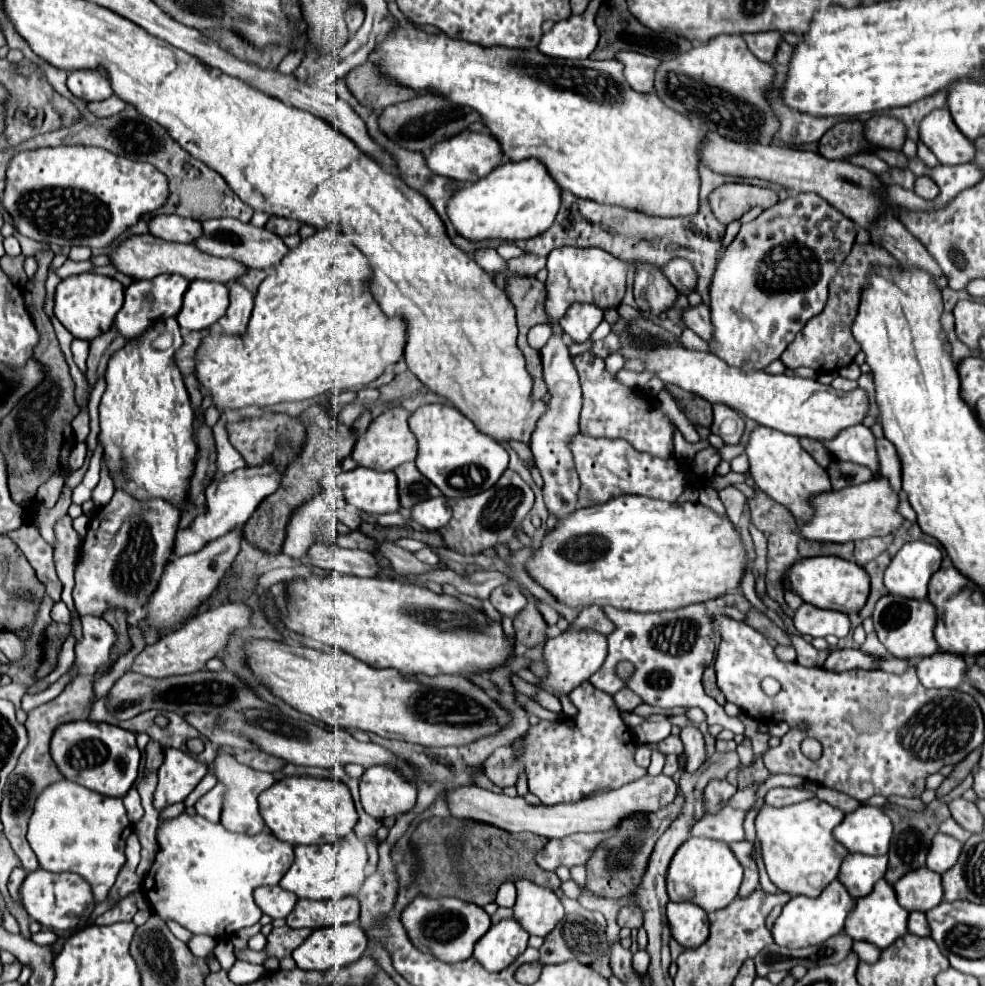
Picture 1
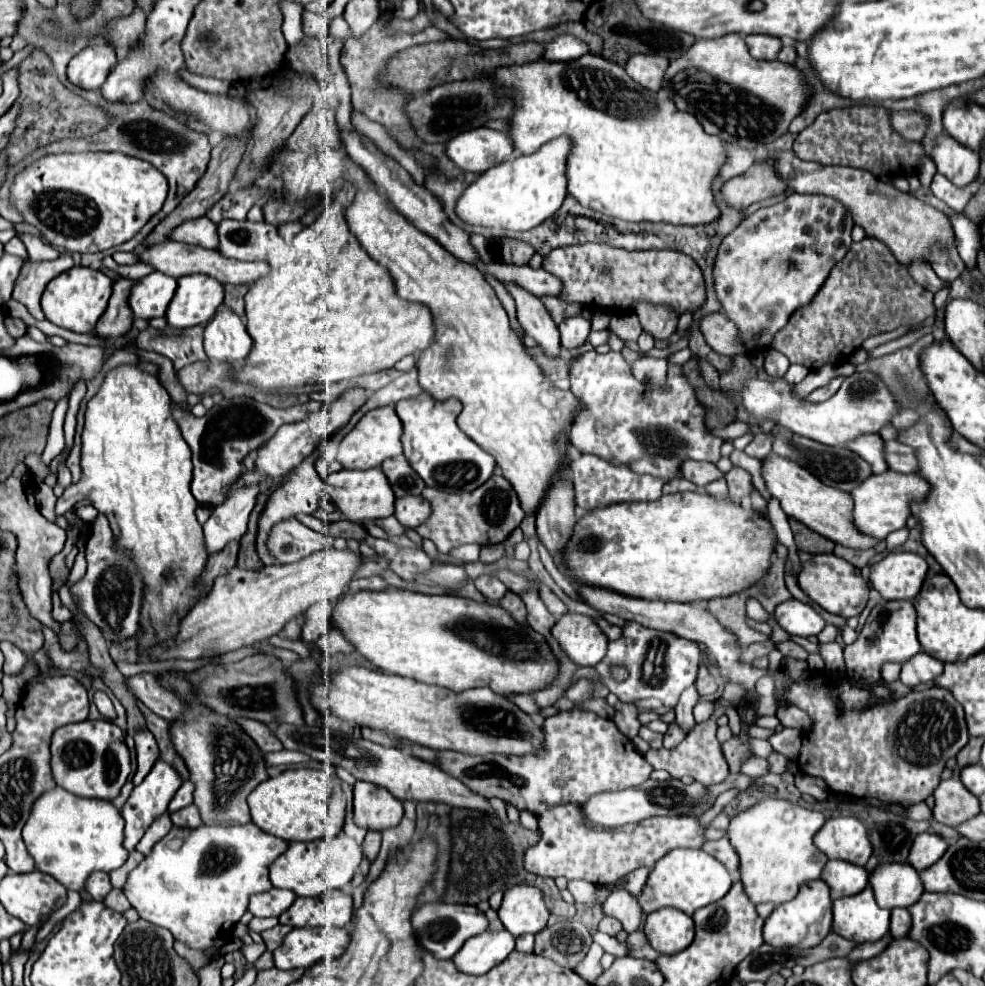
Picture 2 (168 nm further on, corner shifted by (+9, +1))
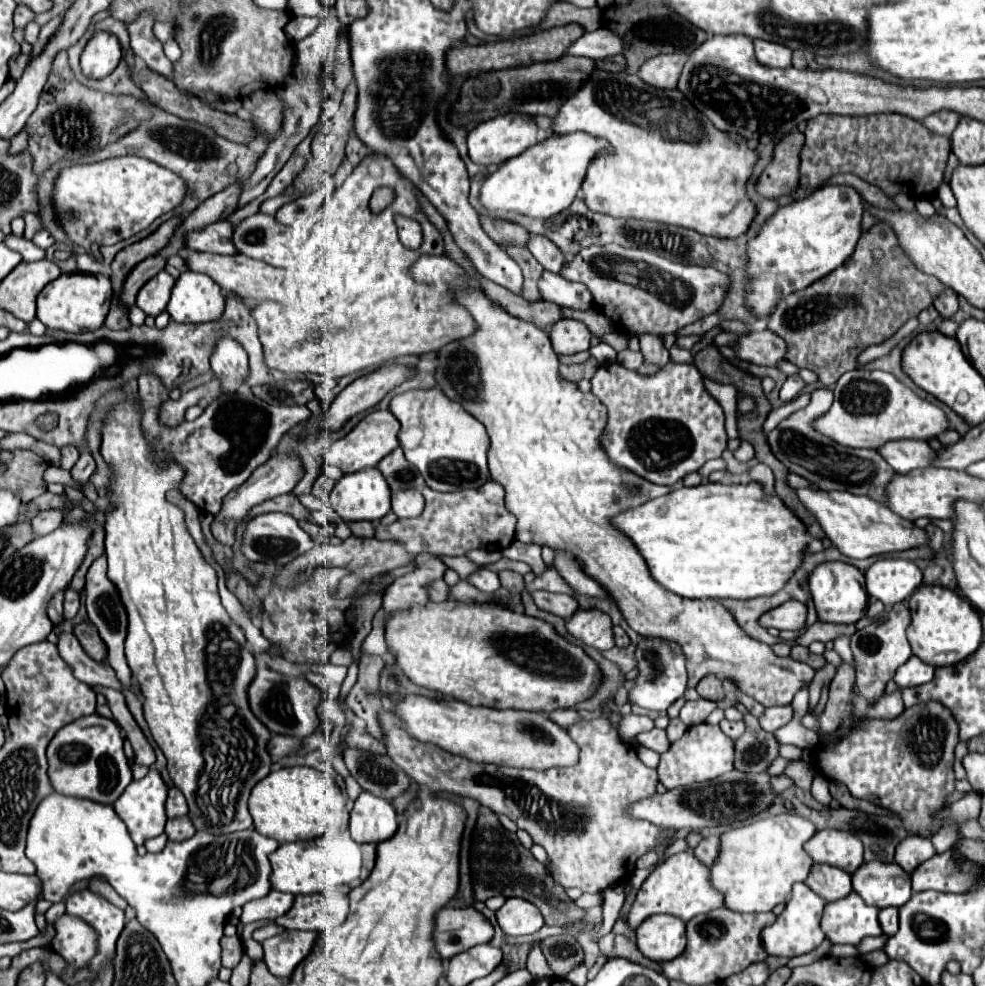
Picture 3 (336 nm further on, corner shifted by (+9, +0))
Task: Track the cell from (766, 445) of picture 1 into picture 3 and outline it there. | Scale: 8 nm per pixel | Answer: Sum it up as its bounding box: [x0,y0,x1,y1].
[797,489,929,559]

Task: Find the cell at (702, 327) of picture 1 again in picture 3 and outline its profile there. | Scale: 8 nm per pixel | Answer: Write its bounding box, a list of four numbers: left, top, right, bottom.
[735,329,785,367]

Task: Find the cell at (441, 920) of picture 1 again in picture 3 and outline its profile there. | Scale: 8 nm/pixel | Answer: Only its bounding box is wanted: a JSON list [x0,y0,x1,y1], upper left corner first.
[435,907,493,959]

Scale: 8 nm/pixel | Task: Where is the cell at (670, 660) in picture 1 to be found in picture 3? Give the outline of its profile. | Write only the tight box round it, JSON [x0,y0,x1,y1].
[629,639,687,711]

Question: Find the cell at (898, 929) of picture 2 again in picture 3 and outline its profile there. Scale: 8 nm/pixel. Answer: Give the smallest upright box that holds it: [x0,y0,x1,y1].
[879,907,899,935]

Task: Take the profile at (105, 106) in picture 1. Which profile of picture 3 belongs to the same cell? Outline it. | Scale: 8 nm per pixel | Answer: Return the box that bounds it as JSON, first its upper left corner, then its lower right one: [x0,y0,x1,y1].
[153,23,173,41]

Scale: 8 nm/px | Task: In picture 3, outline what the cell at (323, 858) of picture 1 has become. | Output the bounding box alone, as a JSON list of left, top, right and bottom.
[269,833,361,895]

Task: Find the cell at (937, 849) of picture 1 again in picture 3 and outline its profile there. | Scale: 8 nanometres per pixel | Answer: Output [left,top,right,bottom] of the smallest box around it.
[895,835,935,873]

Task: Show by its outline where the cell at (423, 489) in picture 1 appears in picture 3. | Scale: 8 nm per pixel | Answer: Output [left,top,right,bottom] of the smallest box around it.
[377,447,425,493]

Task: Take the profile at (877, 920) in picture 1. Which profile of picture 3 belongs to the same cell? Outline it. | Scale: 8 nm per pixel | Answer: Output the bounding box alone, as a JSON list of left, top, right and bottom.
[821,891,883,945]

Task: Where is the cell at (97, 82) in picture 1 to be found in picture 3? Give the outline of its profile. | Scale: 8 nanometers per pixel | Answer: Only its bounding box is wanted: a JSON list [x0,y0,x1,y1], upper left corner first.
[81,31,121,77]

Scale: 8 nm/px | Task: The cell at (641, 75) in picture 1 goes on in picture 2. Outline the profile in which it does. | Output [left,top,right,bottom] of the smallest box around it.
[625,54,669,92]

